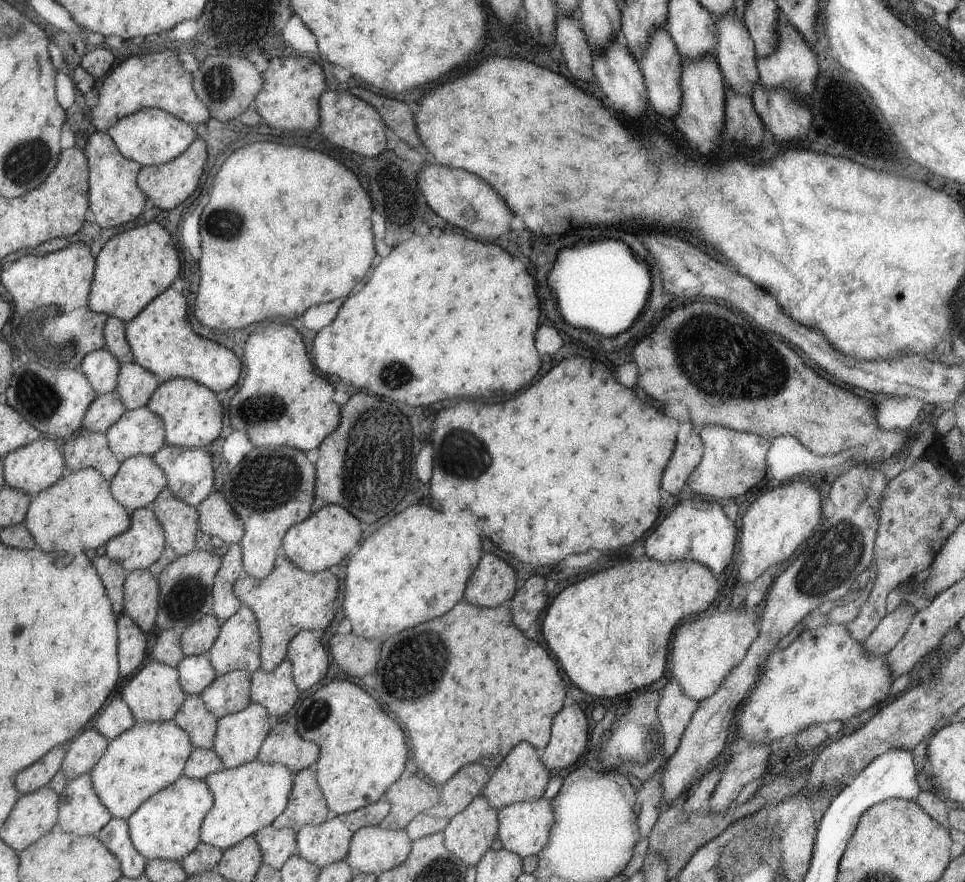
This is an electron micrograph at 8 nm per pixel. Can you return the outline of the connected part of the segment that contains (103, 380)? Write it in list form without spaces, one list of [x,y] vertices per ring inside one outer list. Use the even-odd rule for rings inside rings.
[[[103,348],[88,352],[81,359],[78,369],[96,394],[100,395],[115,391],[119,367],[115,357]]]

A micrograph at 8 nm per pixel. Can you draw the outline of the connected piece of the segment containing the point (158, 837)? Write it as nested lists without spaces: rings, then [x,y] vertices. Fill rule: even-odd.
[[[182,774],[168,787],[146,798],[126,819],[133,848],[146,859],[180,861],[200,843],[200,826],[212,802],[212,794],[203,779],[194,779]]]

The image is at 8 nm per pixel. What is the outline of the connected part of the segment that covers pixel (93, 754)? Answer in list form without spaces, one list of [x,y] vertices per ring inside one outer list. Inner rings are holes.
[[[93,727],[81,732],[75,740],[68,741],[60,771],[70,781],[89,773],[93,765],[105,754],[108,740]]]

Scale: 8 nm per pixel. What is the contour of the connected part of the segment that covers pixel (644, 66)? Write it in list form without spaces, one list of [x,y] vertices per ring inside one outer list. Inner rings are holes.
[[[665,28],[653,31],[644,57],[637,62],[646,86],[648,102],[653,110],[671,120],[679,112],[681,104],[681,87],[679,84],[682,71],[682,58]]]

